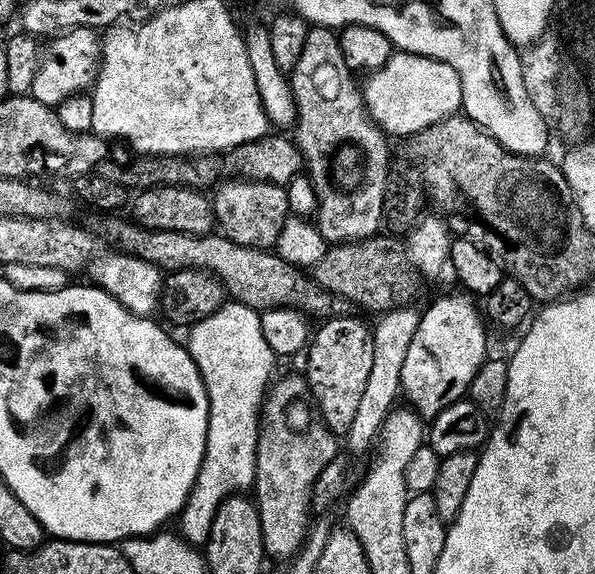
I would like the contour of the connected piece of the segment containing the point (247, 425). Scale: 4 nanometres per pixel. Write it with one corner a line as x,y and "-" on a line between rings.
225,302
210,318
202,318
191,325
192,332
186,339
186,347
192,361
198,366
204,389
208,395
208,429
206,430
206,446
200,473
196,476
196,484
179,513
179,535
193,546
203,546
210,538
210,526
214,526
214,514
218,506
228,496
244,494
256,482
256,447
260,437
260,410
264,397
270,387
268,375
272,372
274,353
263,337
261,313
255,308
235,302

